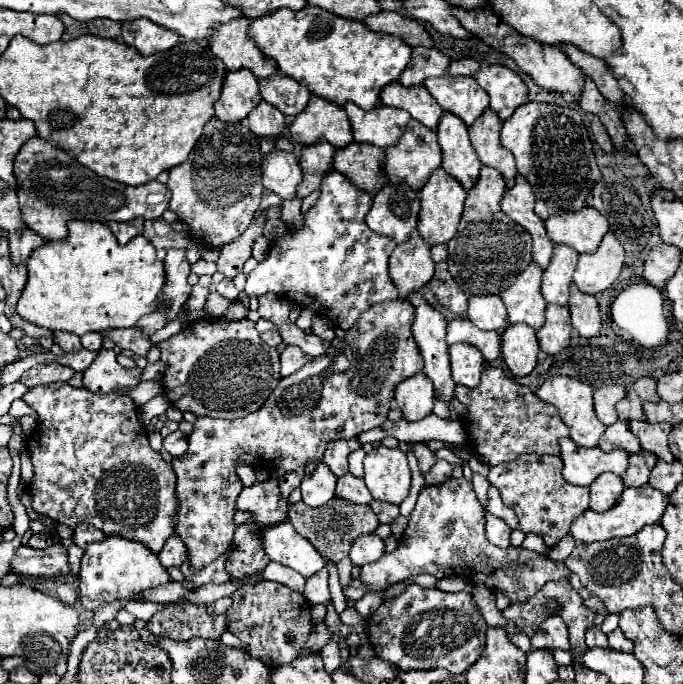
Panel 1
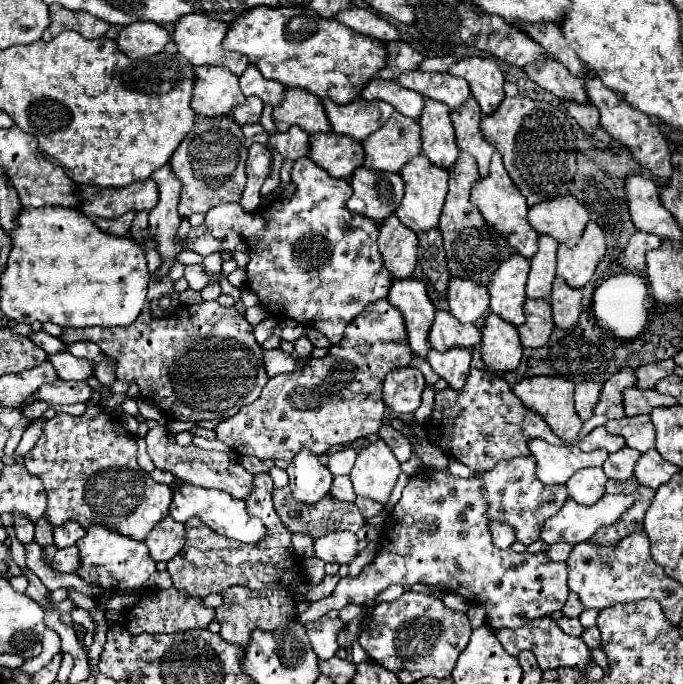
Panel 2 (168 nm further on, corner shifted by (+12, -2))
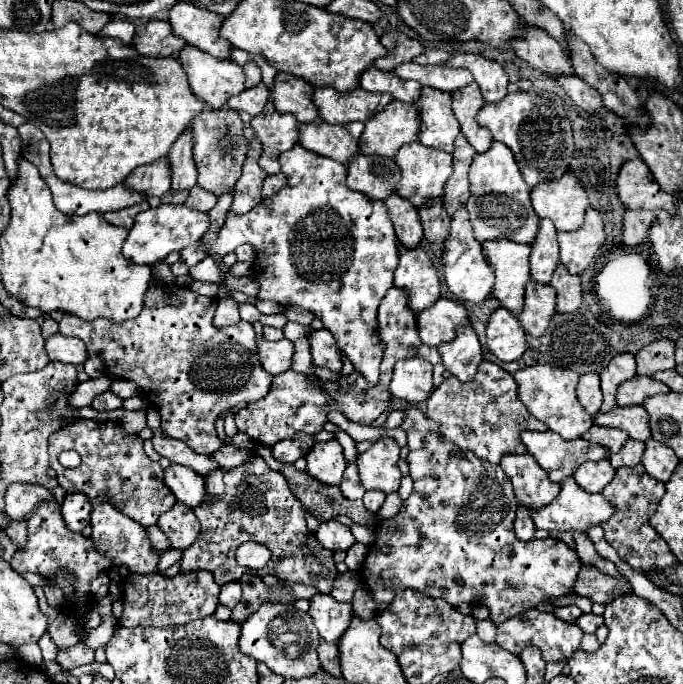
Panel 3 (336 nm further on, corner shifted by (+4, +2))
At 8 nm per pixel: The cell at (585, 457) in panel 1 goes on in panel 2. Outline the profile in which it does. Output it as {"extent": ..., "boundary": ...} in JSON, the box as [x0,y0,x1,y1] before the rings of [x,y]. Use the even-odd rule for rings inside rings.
{"extent":[528,439,608,485],"boundary":[[[532,439],[528,443],[534,459],[536,459],[536,475],[540,481],[548,485],[562,483],[566,485],[568,479],[584,469],[584,467],[602,467],[608,459],[608,451],[598,449],[592,453],[584,453],[578,445],[550,445],[544,439]]]}

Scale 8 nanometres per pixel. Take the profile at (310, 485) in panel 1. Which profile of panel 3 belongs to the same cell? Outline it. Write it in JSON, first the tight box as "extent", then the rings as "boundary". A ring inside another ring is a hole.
{"extent":[306,439,348,485],"boundary":[[[336,439],[316,445],[316,449],[308,453],[306,461],[306,471],[312,473],[312,477],[316,477],[318,481],[324,481],[326,485],[340,485],[342,473],[348,465],[344,449]]]}

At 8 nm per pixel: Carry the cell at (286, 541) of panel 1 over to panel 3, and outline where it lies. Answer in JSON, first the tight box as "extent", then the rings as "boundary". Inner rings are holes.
{"extent":[164,463,204,507],"boundary":[[[172,463],[168,469],[164,469],[164,483],[174,497],[188,507],[200,505],[200,501],[204,501],[204,477],[190,467]]]}

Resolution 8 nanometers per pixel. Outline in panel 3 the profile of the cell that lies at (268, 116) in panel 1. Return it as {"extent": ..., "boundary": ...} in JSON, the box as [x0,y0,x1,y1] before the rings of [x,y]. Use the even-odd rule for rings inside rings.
{"extent":[226,83,270,117],"boundary":[[[258,83],[256,87],[244,89],[242,93],[230,97],[226,105],[228,105],[230,109],[236,109],[236,111],[246,111],[246,113],[250,113],[250,115],[254,117],[254,115],[262,113],[268,97],[270,97],[268,87],[266,87],[264,83]]]}

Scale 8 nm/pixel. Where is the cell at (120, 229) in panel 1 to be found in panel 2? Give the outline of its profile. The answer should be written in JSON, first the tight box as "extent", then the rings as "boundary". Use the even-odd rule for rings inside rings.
{"extent":[94,213,136,237],"boundary":[[[126,213],[124,217],[118,217],[118,219],[112,219],[112,221],[96,219],[94,223],[96,223],[104,233],[110,233],[110,235],[122,237],[122,235],[128,235],[128,231],[130,231],[130,223],[132,223],[134,217],[136,217],[136,213]]]}

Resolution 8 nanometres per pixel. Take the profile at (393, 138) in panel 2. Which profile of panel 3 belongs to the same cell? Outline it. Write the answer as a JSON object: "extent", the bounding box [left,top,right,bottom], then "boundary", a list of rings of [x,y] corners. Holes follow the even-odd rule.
{"extent":[358,101,420,157],"boundary":[[[392,101],[386,105],[384,111],[376,113],[370,121],[366,121],[366,129],[364,133],[360,135],[358,139],[358,147],[362,153],[366,155],[384,155],[384,157],[394,157],[396,151],[406,145],[408,141],[416,141],[416,133],[418,133],[418,127],[420,125],[420,119],[418,119],[418,113],[416,113],[416,107],[412,103],[400,103],[400,101]]]}

